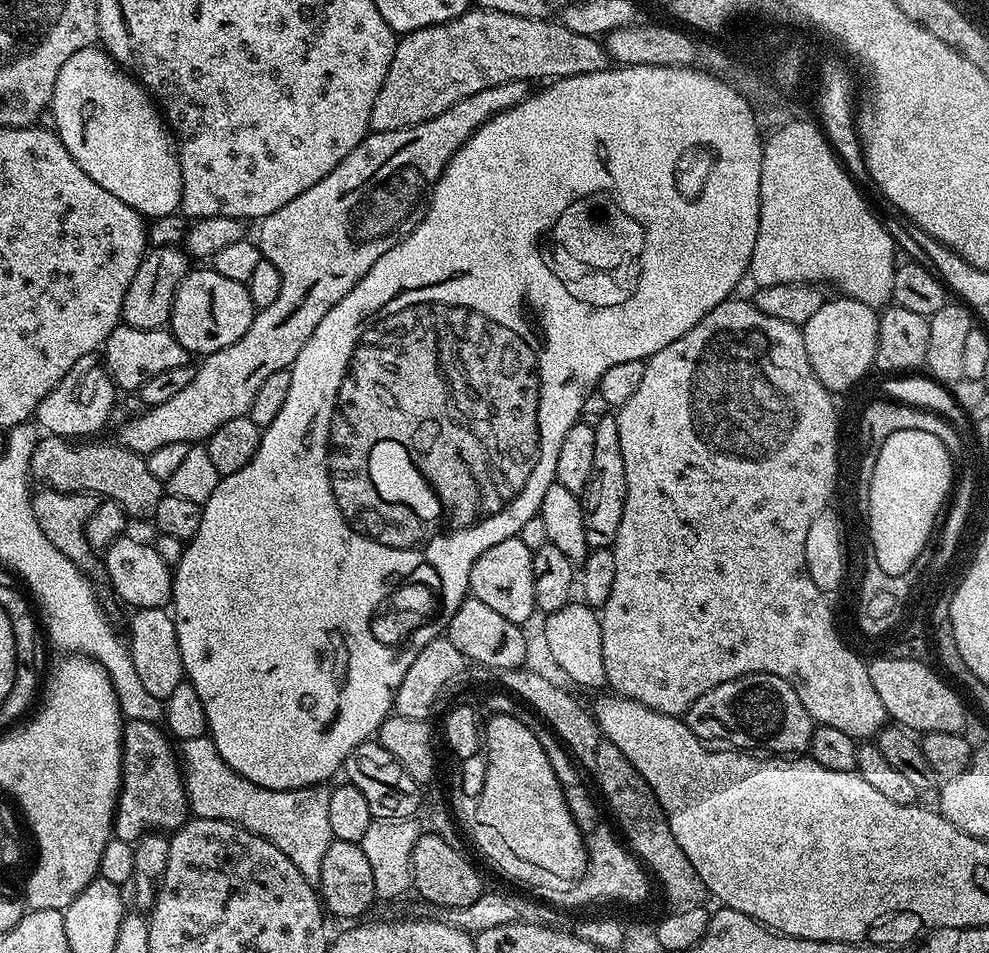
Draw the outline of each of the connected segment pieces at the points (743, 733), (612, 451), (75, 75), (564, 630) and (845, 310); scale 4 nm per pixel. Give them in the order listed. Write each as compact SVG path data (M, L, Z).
M755 672L734 678L730 682L722 682L722 686L714 686L714 690L706 690L698 702L689 706L686 713L686 723L688 729L705 742L716 742L721 740L721 745L731 746L736 750L756 750L752 748L765 748L768 754L804 754L807 753L808 743L812 737L814 721L798 702L798 694L785 680L778 678L774 674L765 672Z
M608 414L594 424L594 459L590 465L590 478L582 493L584 517L582 526L586 526L586 542L589 549L611 548L618 538L618 525L622 522L622 510L626 506L626 465L622 463L622 444L618 442L618 422L615 415Z
M93 46L78 50L78 54L70 54L70 58L66 58L54 82L50 116L51 112L56 119L56 135L66 150L70 150L74 162L78 162L78 166L82 166L82 170L86 170L86 174L102 186L102 190L110 190L114 198L122 198L126 206L145 218L169 216L180 208L182 174L177 145L148 89L121 68L107 52Z
M570 602L562 610L547 613L544 619L544 644L552 660L584 688L603 689L606 684L606 662L602 654L602 626L597 609L583 602Z
M847 298L835 299L825 299L814 318L802 325L802 331L806 358L810 358L810 366L818 382L822 382L829 392L839 394L854 387L868 371L873 371L880 321L877 309L868 304Z

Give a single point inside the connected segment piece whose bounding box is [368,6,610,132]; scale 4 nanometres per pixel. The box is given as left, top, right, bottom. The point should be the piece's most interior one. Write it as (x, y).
(432, 68)

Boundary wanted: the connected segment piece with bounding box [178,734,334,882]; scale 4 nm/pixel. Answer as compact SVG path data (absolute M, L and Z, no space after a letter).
M207 734L183 741L178 759L184 773L188 807L195 819L228 820L239 824L247 832L278 846L278 850L302 870L306 879L319 881L322 858L326 858L326 850L334 839L330 830L330 791L327 787L295 788L289 792L260 788L226 766L222 754L218 754L218 746L214 746L212 737Z

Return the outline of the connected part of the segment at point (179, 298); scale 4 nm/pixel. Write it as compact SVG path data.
M210 266L197 268L200 268L197 272L196 269L189 271L176 288L170 331L174 338L178 338L178 342L182 342L189 354L200 352L201 357L206 357L211 352L238 342L238 338L242 338L242 334L250 330L250 322L258 310L252 304L247 284L222 278L222 274L218 274Z

